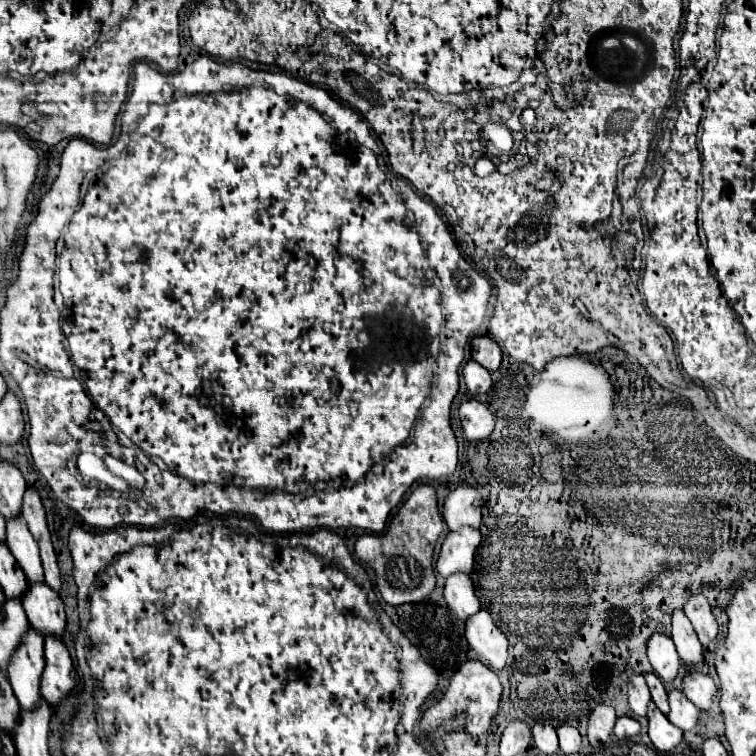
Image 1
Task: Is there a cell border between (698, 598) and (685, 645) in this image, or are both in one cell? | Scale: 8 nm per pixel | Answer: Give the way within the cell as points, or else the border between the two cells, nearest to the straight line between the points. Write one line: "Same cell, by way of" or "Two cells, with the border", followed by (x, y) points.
Two cells, with the border (683, 608), (686, 617), (690, 619), (698, 634), (700, 643), (705, 648)

